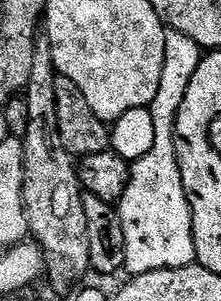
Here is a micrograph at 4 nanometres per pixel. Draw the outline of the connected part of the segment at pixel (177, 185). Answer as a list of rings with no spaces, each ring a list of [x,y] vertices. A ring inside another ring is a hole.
[[[166,29],[165,47],[163,48],[163,76],[159,76],[159,92],[155,92],[155,100],[151,107],[155,120],[155,148],[147,152],[139,161],[129,168],[129,183],[123,192],[121,201],[116,203],[117,215],[123,224],[123,241],[127,244],[125,253],[125,270],[130,275],[146,274],[167,268],[183,268],[197,262],[195,240],[193,239],[193,213],[187,200],[187,192],[183,188],[183,176],[179,172],[177,153],[175,152],[175,124],[177,113],[183,104],[183,96],[187,96],[187,88],[191,88],[191,76],[199,68],[203,51],[191,36],[183,36],[183,32]]]

